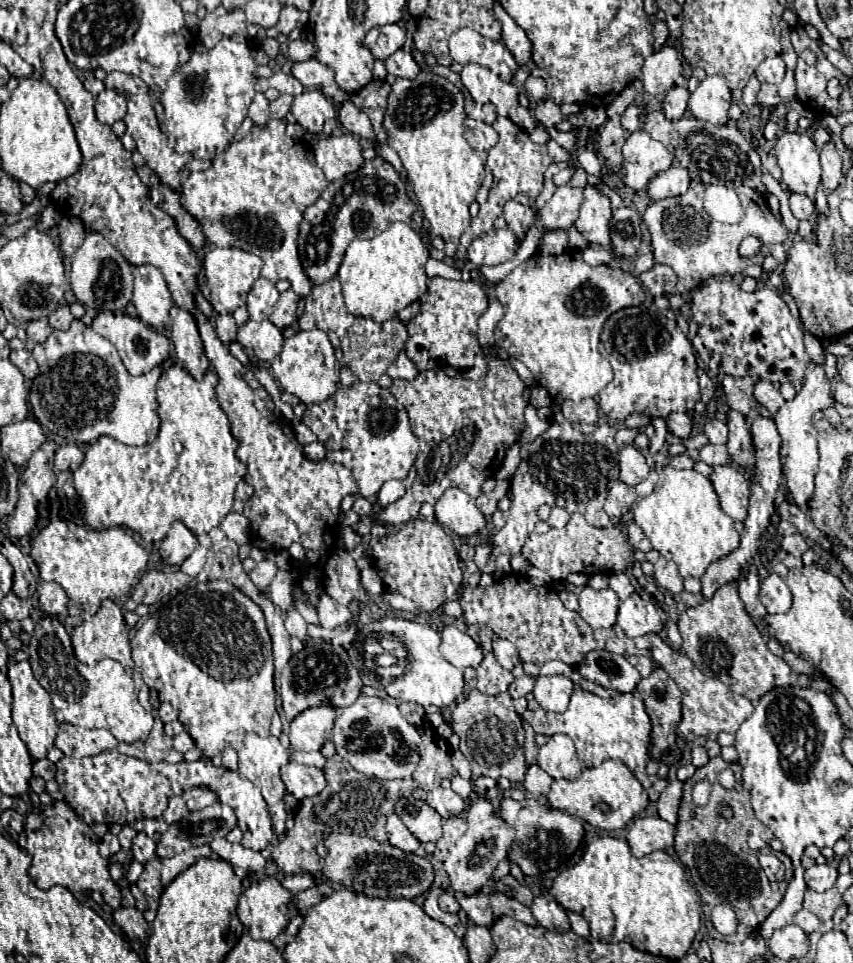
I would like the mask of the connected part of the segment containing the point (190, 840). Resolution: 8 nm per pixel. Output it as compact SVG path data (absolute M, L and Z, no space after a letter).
M223 805L217 819L205 819L205 809L191 811L187 819L169 825L167 831L161 833L161 839L157 841L157 857L173 857L191 845L209 845L213 839L225 837L233 827L235 821L231 817L223 817Z

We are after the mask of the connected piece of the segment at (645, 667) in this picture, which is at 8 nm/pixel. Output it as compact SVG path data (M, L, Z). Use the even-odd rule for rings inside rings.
M631 657L629 661L635 665L635 669L637 669L643 677L651 675L651 671L653 671L653 661L651 661L649 657Z

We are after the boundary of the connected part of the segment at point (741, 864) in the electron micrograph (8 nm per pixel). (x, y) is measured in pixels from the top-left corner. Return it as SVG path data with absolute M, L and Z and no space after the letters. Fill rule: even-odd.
M715 757L705 767L697 769L689 781L685 781L685 789L683 789L683 797L681 797L681 805L679 805L679 821L675 823L675 853L677 853L679 861L689 869L691 881L703 899L703 911L707 915L717 903L729 901L729 905L733 907L733 911L739 919L739 929L737 929L739 939L745 939L747 935L751 935L759 929L759 925L767 919L767 915L781 903L785 889L787 889L789 881L793 879L793 865L791 865L791 859L785 855L779 857L787 867L785 881L779 885L773 885L767 879L767 875L759 867L757 851L753 851L747 845L747 829L751 829L751 825L753 825L753 809L749 803L749 791L741 785L739 763L727 763L721 757ZM727 767L735 773L735 779L737 779L737 785L731 791L723 789L717 781L719 771L723 771ZM699 779L709 779L713 783L711 799L703 807L695 807L691 801L693 785L699 783ZM719 803L727 803L733 807L735 813L733 813L731 821L725 821L723 817L719 817L715 813Z

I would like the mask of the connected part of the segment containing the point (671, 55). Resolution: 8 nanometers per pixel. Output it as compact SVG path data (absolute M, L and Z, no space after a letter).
M663 47L661 51L645 59L641 83L649 95L663 97L675 85L675 79L681 73L683 73L681 53L675 47Z

